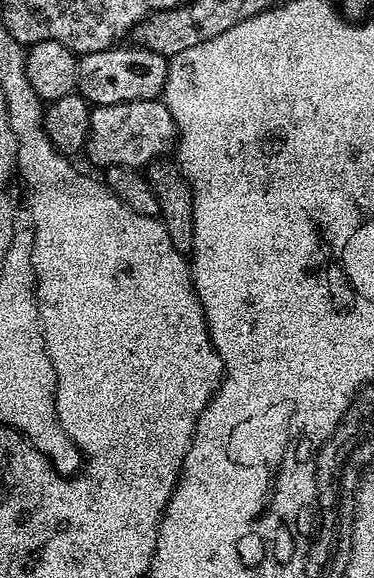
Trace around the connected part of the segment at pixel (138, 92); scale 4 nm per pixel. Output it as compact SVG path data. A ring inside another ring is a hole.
M115 46L112 48L105 48L99 52L87 52L81 57L78 61L78 86L77 93L80 96L83 96L86 100L86 103L91 106L97 106L100 104L119 104L120 102L132 102L133 100L157 100L163 95L166 91L166 75L170 69L167 57L156 54L152 50L143 48L141 46L133 46L134 48L122 48L126 46Z

